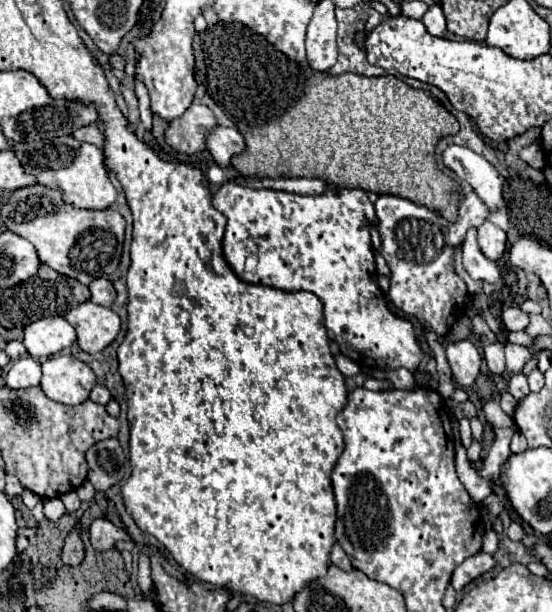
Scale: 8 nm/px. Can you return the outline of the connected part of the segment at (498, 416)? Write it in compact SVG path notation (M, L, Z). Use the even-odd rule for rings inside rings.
M496 399L484 403L484 413L492 427L510 427L512 425L512 419L500 409L500 403Z

